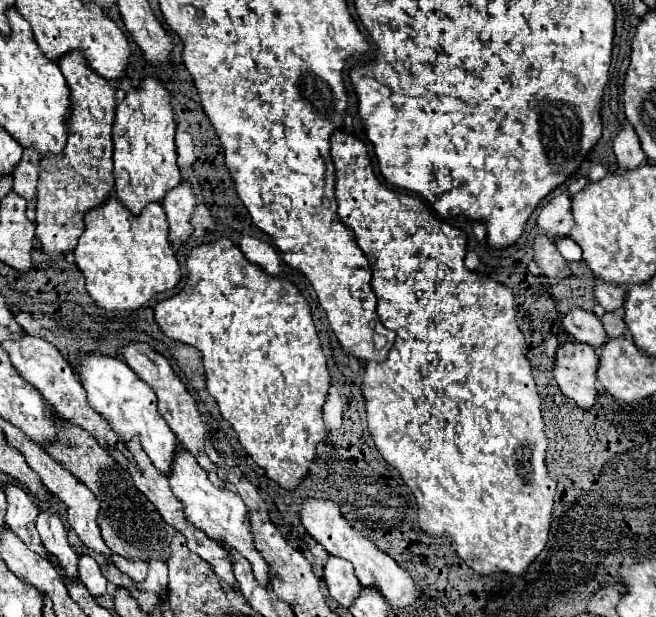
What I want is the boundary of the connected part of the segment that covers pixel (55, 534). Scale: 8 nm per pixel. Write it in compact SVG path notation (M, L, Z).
M43 510L37 516L37 532L41 536L43 546L49 554L53 554L59 562L59 566L65 570L65 576L69 580L77 578L77 554L71 550L67 542L67 530L63 528L63 522L57 514Z

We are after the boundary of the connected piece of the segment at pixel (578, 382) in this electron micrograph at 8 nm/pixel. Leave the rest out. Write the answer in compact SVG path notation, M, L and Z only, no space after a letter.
M563 344L555 358L555 380L565 396L569 396L579 408L591 410L597 402L597 368L599 356L585 344Z

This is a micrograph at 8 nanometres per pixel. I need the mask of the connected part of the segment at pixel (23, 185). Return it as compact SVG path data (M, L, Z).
M25 150L21 162L17 164L17 170L13 172L13 192L31 202L37 192L37 180L39 180L39 154L35 150Z

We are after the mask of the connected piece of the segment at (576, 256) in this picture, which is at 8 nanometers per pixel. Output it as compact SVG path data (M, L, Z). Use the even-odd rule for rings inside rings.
M571 238L559 240L559 242L557 242L557 250L561 252L561 256L563 256L567 262L581 260L581 248L579 248Z

